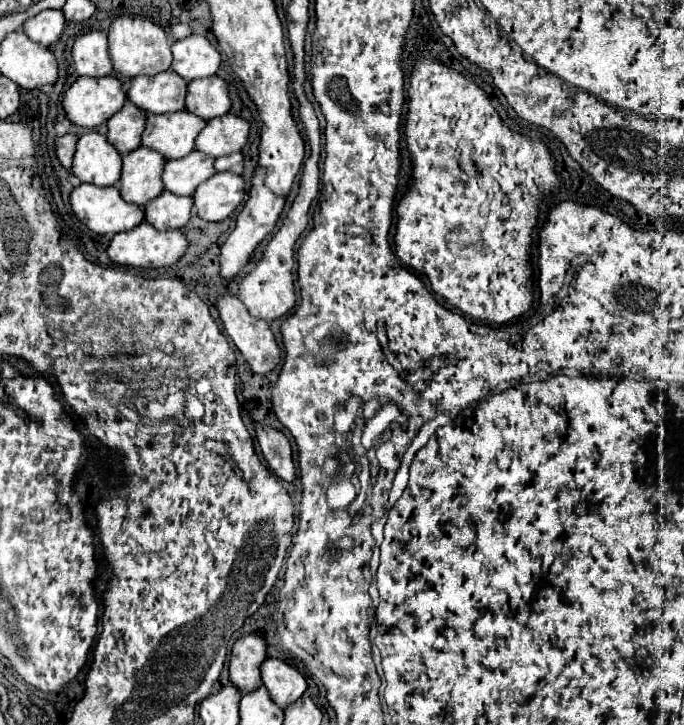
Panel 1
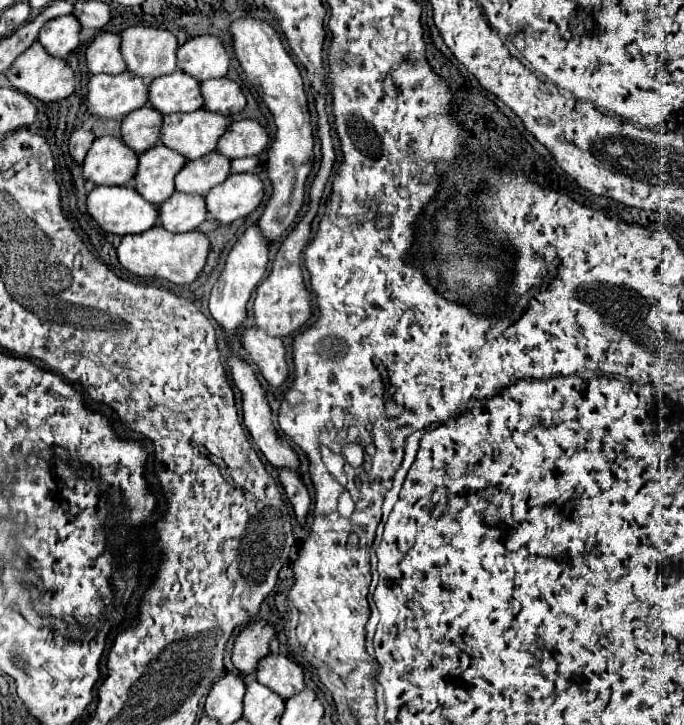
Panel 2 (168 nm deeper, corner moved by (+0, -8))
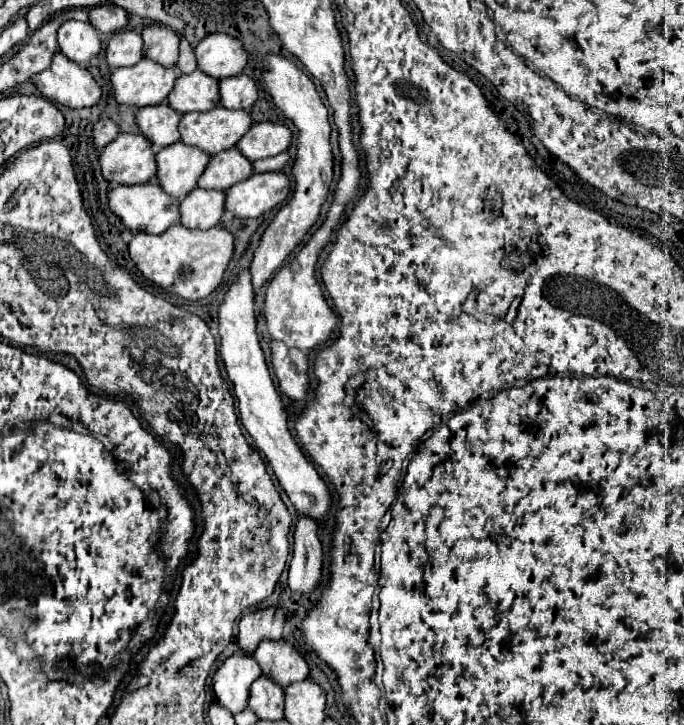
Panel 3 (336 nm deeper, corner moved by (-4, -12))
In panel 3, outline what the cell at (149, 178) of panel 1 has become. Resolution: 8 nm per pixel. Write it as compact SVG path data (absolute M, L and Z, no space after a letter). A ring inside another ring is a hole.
M175 142L157 154L157 180L167 194L183 198L197 186L209 160L201 148Z

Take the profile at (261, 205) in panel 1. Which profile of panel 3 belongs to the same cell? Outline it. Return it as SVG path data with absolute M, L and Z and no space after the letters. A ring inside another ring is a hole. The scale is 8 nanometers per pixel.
M243 270L235 282L231 284L229 292L225 294L223 304L219 306L219 334L221 334L221 358L225 362L229 380L233 382L235 396L239 400L239 412L241 422L255 440L257 448L265 454L269 464L273 466L273 472L283 486L285 494L289 496L291 504L295 506L299 516L307 516L317 520L317 524L325 524L327 512L331 506L331 496L327 490L327 484L321 480L313 464L305 458L297 442L293 440L289 426L287 426L287 414L283 410L281 398L273 386L273 380L269 376L263 350L257 340L255 332L255 292L251 286L249 270Z

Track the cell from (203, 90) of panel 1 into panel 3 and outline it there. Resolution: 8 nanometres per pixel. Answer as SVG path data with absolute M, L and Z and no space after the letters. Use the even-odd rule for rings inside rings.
M237 74L231 78L219 80L221 86L221 106L225 108L237 108L237 110L249 110L257 102L257 86L253 78L247 74Z

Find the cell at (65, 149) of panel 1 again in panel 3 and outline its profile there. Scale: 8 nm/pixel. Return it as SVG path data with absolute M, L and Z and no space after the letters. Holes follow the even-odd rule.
M101 118L93 128L93 136L95 136L95 146L101 150L119 136L119 124L111 118Z

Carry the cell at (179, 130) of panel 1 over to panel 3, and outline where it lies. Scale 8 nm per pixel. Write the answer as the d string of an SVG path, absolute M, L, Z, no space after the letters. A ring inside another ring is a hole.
M215 106L209 112L183 114L179 132L185 144L197 146L213 156L227 148L233 148L251 126L253 116L249 112Z

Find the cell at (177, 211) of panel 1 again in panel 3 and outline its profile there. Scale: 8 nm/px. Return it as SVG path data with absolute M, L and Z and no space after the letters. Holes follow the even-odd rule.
M195 188L181 202L181 224L187 228L213 228L221 222L225 212L225 192L223 190L203 190Z

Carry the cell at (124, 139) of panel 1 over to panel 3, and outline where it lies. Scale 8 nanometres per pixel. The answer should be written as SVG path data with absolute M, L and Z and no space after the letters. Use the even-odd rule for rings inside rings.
M165 102L159 106L147 106L137 110L137 124L155 148L165 148L179 140L179 120L181 114Z

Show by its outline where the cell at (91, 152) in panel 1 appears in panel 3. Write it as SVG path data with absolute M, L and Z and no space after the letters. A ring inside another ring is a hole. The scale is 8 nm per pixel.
M119 134L105 146L99 162L111 184L145 184L157 174L153 144L143 134Z

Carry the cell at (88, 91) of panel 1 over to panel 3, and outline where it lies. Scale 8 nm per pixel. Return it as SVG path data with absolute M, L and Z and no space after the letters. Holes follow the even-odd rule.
M143 58L135 66L115 68L111 74L111 84L115 90L115 100L119 104L151 106L167 100L177 76L177 64L171 68L163 68L161 64Z

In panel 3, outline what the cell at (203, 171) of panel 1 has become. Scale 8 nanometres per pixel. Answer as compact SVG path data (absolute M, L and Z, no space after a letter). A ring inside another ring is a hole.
M237 148L219 152L207 164L203 176L199 178L199 188L207 190L227 190L237 182L247 180L253 174L253 162L247 160Z

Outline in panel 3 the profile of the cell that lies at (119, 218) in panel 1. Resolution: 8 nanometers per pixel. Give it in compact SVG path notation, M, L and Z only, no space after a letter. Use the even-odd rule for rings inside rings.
M155 180L135 186L115 186L109 192L109 206L133 232L163 234L169 226L173 226L179 220L179 200L163 192Z

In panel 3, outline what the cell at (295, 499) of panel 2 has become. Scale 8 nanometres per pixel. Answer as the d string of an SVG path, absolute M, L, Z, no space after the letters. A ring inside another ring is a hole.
M301 516L293 534L293 542L289 588L295 592L313 592L323 578L323 548L317 538L315 520Z

